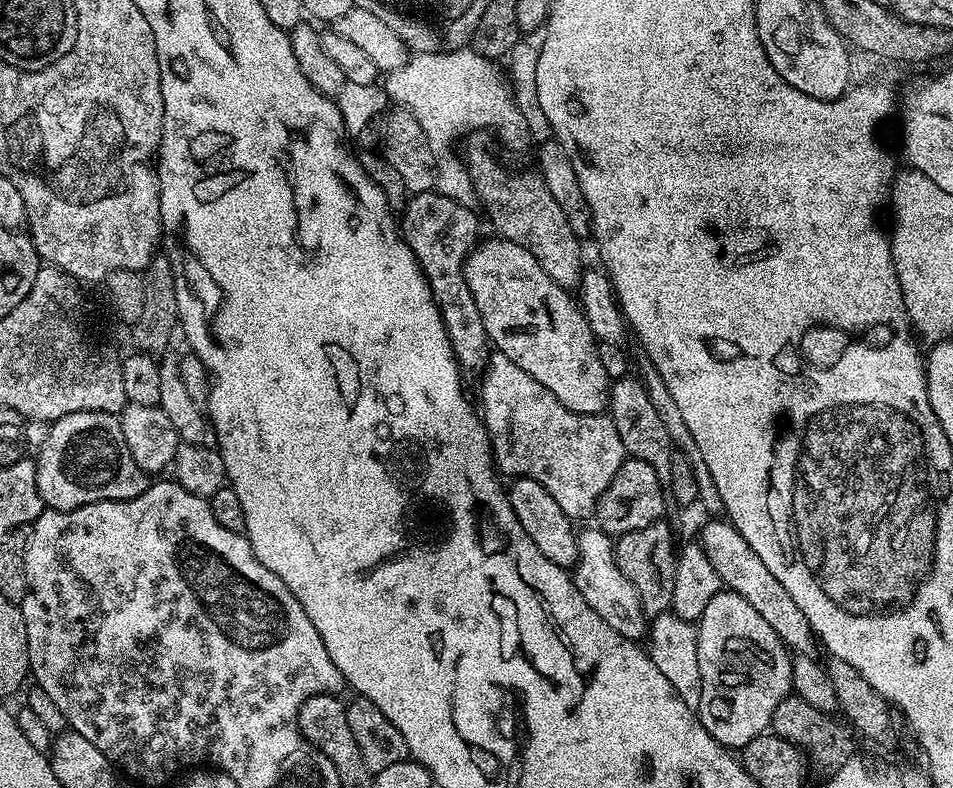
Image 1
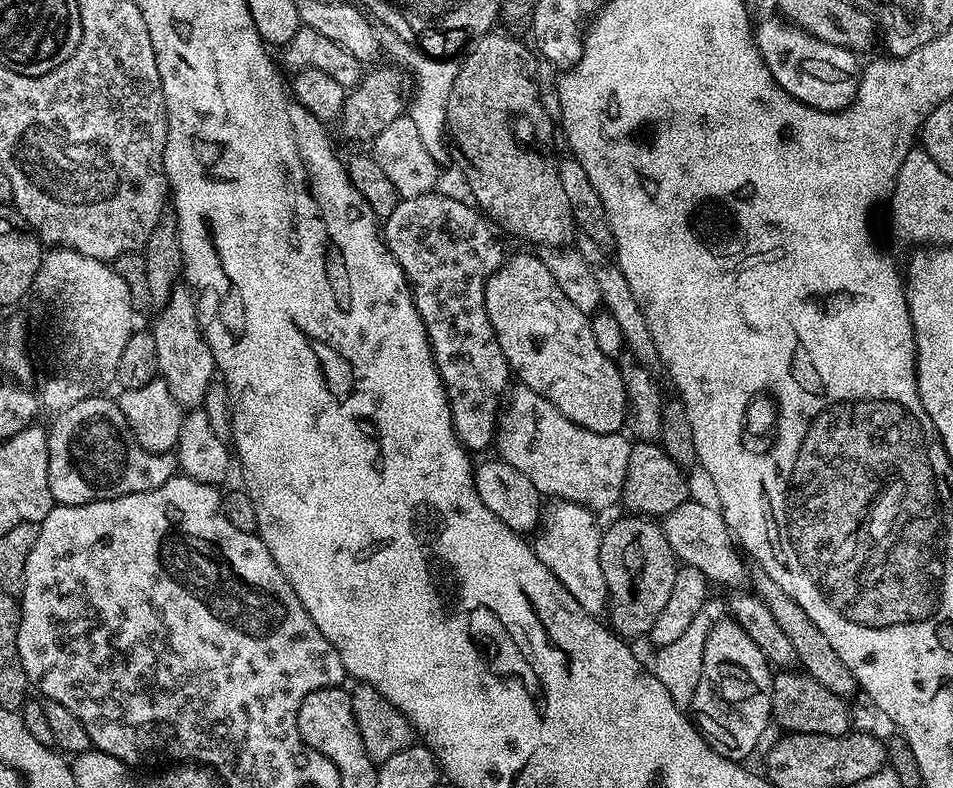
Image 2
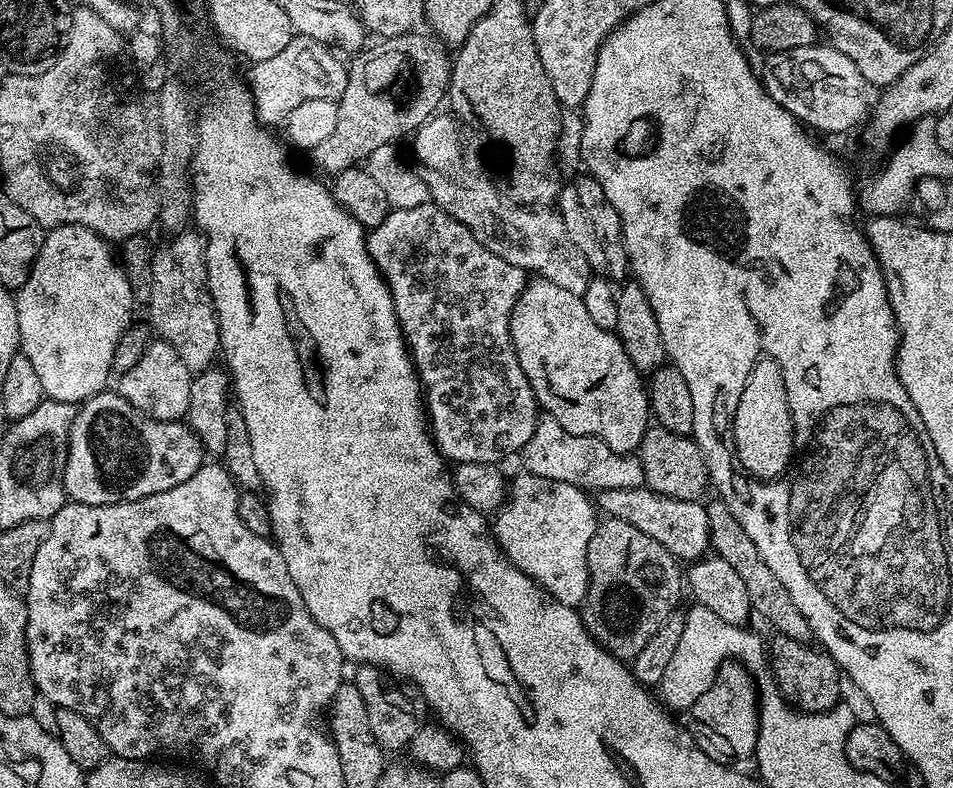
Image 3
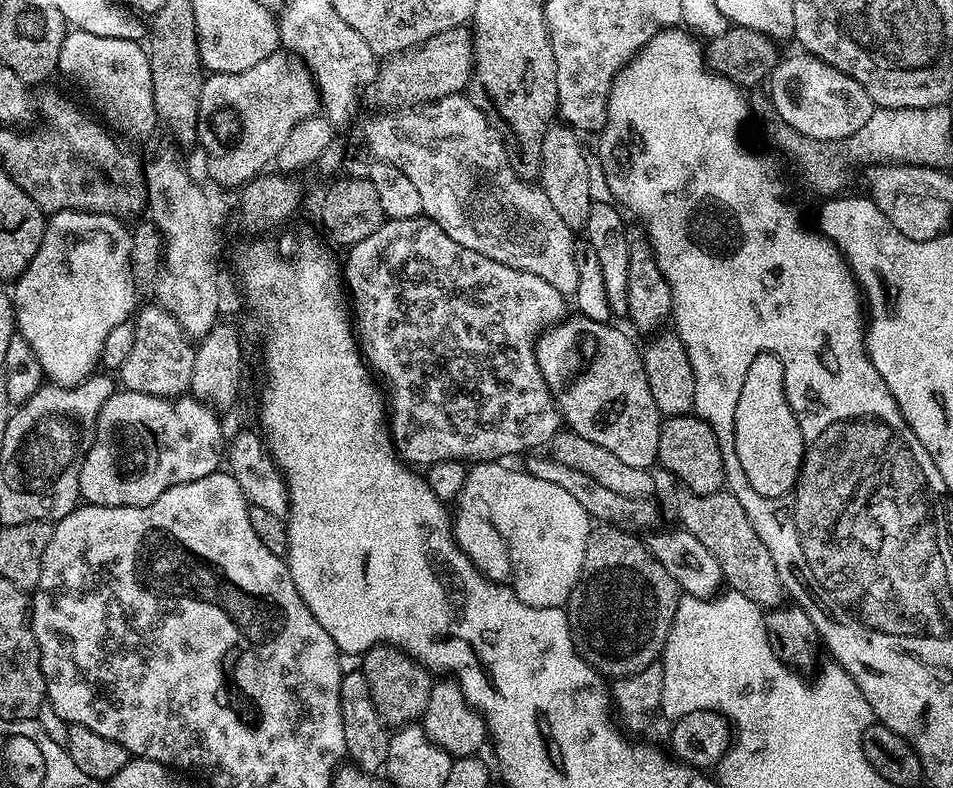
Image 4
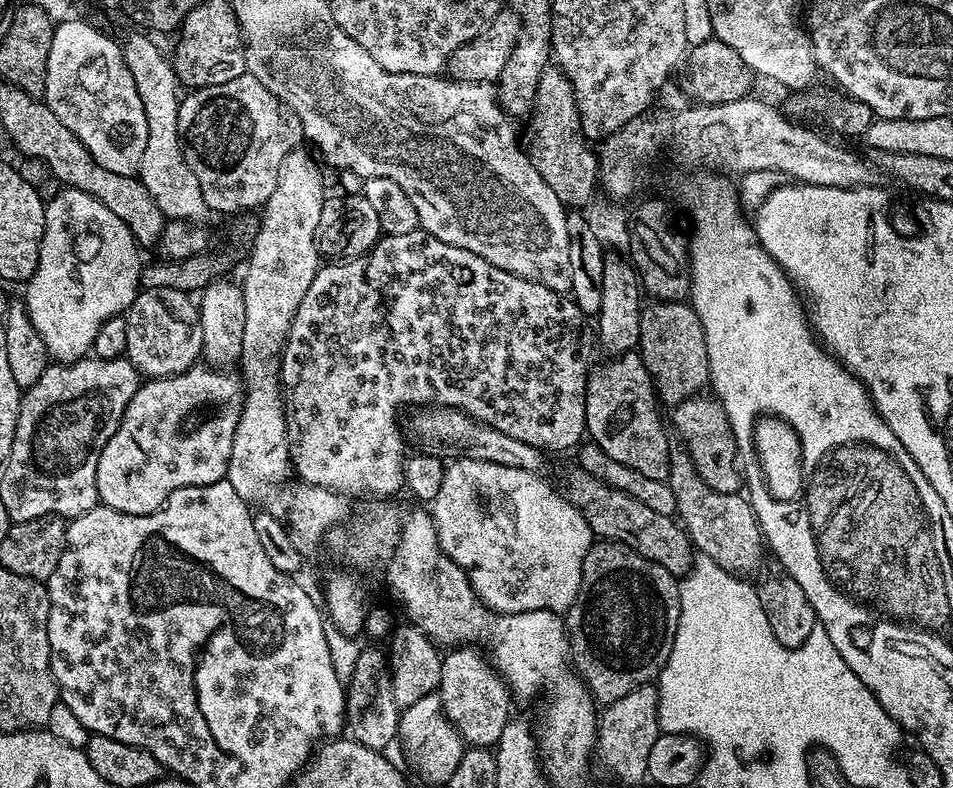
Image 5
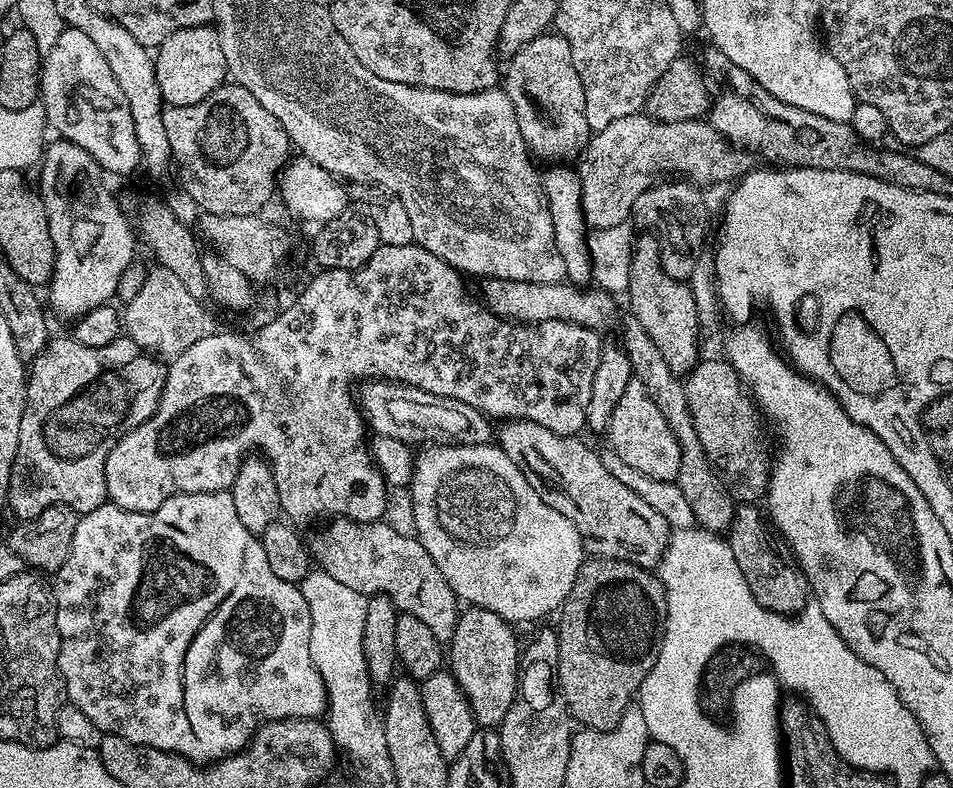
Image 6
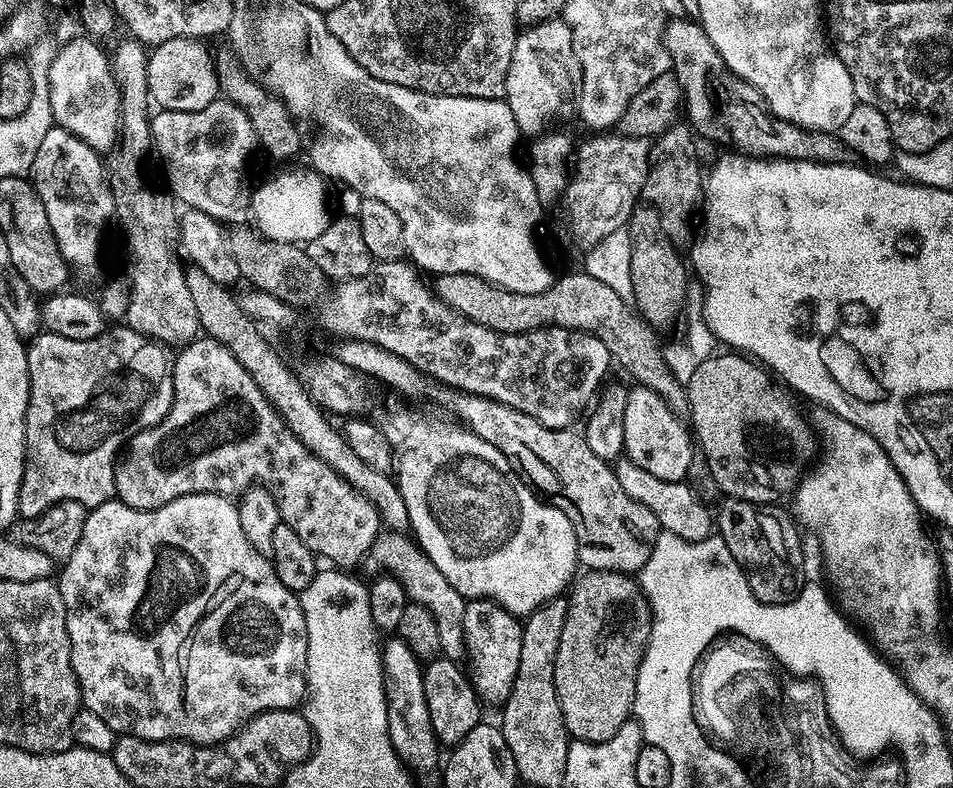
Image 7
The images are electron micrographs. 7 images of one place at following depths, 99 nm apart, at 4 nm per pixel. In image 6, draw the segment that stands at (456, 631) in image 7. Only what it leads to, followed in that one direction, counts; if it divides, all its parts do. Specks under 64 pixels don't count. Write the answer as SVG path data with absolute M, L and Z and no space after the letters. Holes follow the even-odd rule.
M336 518L331 521L328 533L324 536L324 544L328 547L328 553L324 556L323 571L330 574L330 578L338 578L338 582L343 582L345 586L350 586L350 590L358 590L365 598L369 596L391 596L397 613L405 612L414 614L416 618L422 618L430 630L434 630L434 638L438 638L441 645L447 646L452 643L452 635L456 629L456 623L462 611L461 601L456 595L456 591L446 582L442 570L430 558L426 546L415 535L407 536L404 532L399 532L392 524L384 524L383 519L371 522L357 523L355 520L347 518Z

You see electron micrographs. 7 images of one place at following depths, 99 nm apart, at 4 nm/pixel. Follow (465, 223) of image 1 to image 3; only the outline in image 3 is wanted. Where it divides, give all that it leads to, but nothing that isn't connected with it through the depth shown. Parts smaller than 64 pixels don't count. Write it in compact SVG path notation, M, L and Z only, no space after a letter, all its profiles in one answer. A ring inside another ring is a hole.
M431 202L422 206L410 206L410 210L398 208L389 211L388 216L379 226L367 233L366 239L370 258L387 282L392 295L396 317L400 323L400 330L404 334L404 343L407 344L408 350L412 354L412 362L416 366L416 374L422 385L424 407L430 421L432 439L435 440L440 455L444 457L445 461L456 464L482 462L483 464L499 465L500 460L506 459L507 456L512 456L515 452L516 455L523 453L526 442L530 442L530 438L534 434L538 419L536 395L526 374L522 374L522 366L518 366L518 354L514 350L510 338L510 314L524 289L525 269L510 266L510 262L506 262L502 258L498 258L498 254L486 250L486 246L482 246L482 242L478 242L478 238L469 228L462 226L462 222L458 222L445 208L440 208Z

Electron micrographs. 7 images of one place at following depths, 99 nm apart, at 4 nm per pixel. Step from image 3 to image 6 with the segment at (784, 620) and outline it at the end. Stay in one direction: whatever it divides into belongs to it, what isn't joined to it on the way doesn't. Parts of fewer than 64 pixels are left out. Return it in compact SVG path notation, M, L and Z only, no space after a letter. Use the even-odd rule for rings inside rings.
M628 318L624 324L622 347L632 363L633 377L640 380L642 386L646 386L658 410L662 410L662 418L666 418L670 430L674 430L674 438L678 438L682 450L682 466L678 466L678 474L674 482L682 490L682 494L686 494L686 500L690 502L690 508L694 510L697 525L705 532L727 533L737 505L732 504L731 494L733 493L729 491L725 481L706 458L706 450L702 450L702 442L698 442L698 430L694 430L694 418L686 402L681 377L672 372L670 366L666 366L666 358L662 358L662 350L654 346L654 338L650 338L650 334L646 334L646 330L634 318Z

